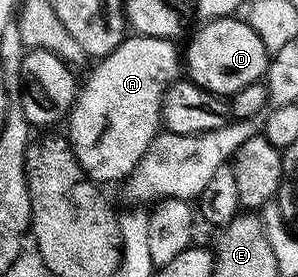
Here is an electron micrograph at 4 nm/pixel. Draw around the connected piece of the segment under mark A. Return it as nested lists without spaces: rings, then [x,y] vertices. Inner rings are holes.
[[[127,35],[112,53],[94,62],[95,70],[76,92],[75,104],[65,121],[65,125],[68,125],[65,133],[71,142],[71,149],[79,160],[79,166],[92,181],[104,183],[119,181],[122,177],[123,180],[130,178],[137,163],[160,132],[163,92],[181,73],[181,53],[178,48],[175,50],[175,44],[174,40],[166,37]]]

